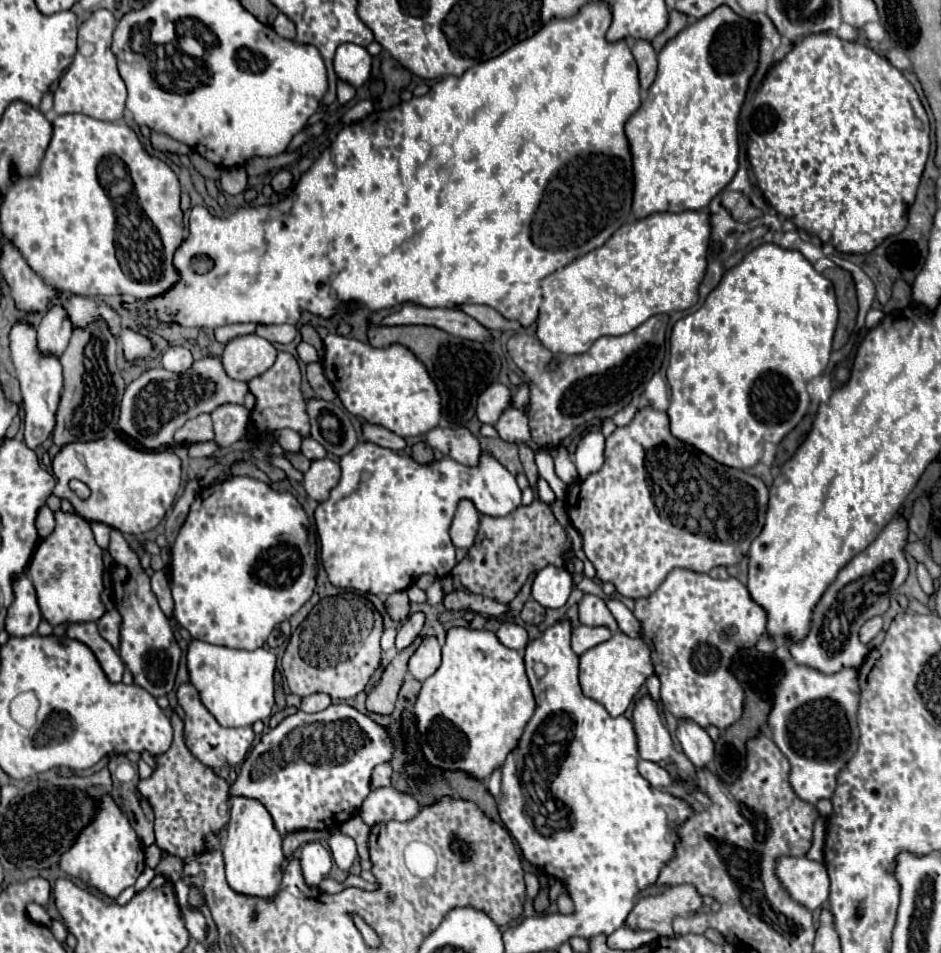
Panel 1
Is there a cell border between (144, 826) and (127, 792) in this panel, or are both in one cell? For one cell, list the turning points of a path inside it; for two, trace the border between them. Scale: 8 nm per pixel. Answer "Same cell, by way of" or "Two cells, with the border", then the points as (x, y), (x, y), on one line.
Same cell, by way of (136, 809)

